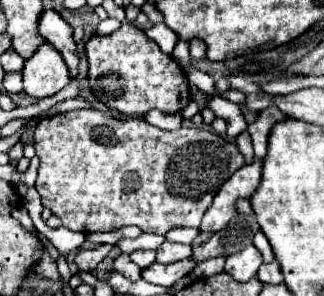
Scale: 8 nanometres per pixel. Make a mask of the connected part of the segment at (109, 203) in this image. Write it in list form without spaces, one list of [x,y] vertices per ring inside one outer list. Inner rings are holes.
[[[76,109],[76,111],[68,111],[68,113],[60,113],[60,115],[42,119],[36,125],[36,129],[34,129],[34,147],[36,147],[36,153],[40,157],[36,191],[42,197],[42,205],[48,207],[56,217],[60,217],[60,221],[62,221],[62,225],[66,229],[70,229],[70,231],[82,231],[82,233],[90,233],[90,231],[114,231],[114,229],[120,229],[124,225],[136,225],[136,227],[140,227],[146,233],[158,233],[158,235],[166,235],[174,227],[194,227],[194,229],[198,229],[204,213],[212,205],[212,199],[218,193],[218,189],[222,187],[222,183],[228,177],[232,177],[232,173],[236,173],[246,163],[246,159],[242,157],[240,149],[234,143],[224,141],[222,137],[218,137],[212,131],[198,129],[198,127],[180,127],[176,131],[162,131],[162,129],[146,123],[146,119],[142,119],[142,117],[118,119],[118,117],[110,117],[110,115],[100,113],[100,111],[94,111],[94,109]]]

